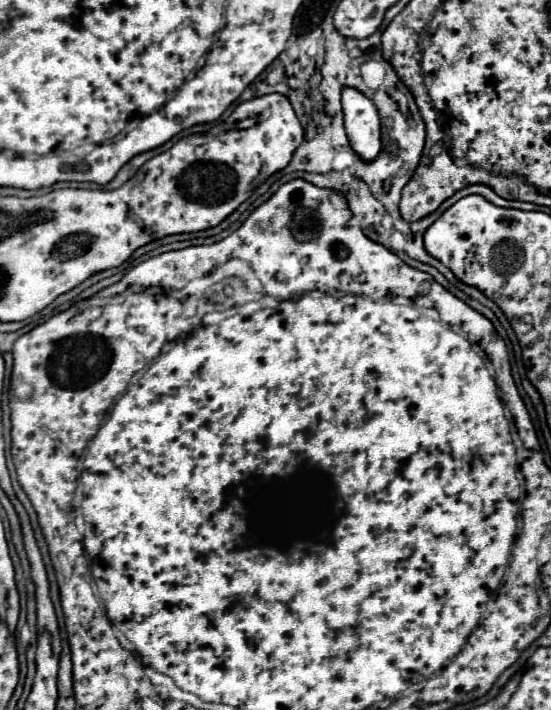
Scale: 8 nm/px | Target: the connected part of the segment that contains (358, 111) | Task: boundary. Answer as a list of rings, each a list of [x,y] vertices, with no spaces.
[[[344,87],[342,89],[342,111],[344,111],[344,127],[352,149],[364,159],[372,161],[382,145],[380,145],[380,117],[376,105],[358,89]]]

